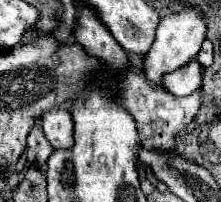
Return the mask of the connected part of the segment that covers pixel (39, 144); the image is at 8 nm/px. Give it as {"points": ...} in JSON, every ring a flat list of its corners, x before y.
{"points":[[37,119,37,125,33,127,29,139,27,139,27,145,29,145,29,151,31,151,31,157,33,157,33,163,37,169,43,169,45,167,45,161,49,159,49,155,53,153,53,147,51,143,45,139,43,131,41,131,41,119]]}

